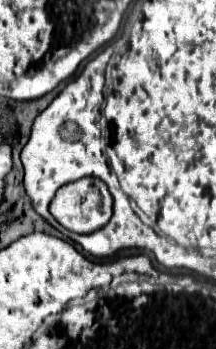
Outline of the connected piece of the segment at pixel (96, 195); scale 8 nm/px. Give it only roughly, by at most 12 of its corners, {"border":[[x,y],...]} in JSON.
{"border":[[101,179],[58,189],[49,209],[65,229],[109,223],[113,197]]}

